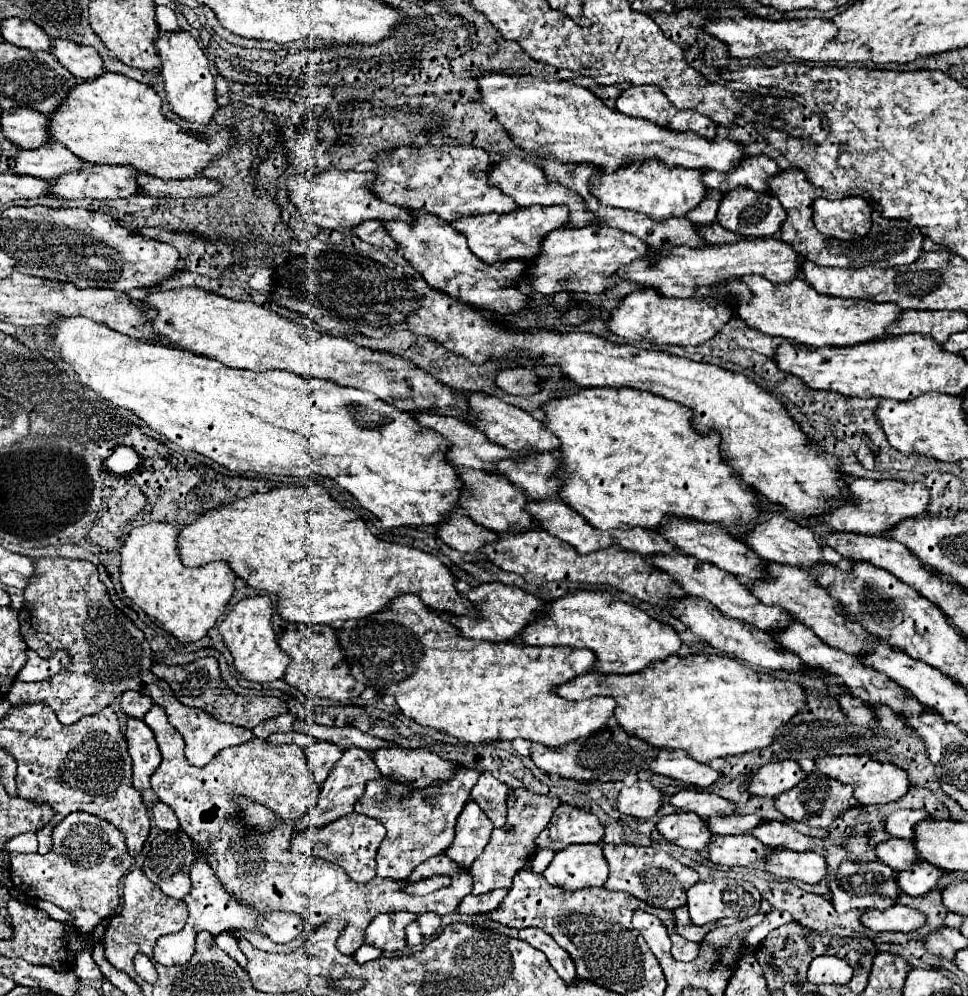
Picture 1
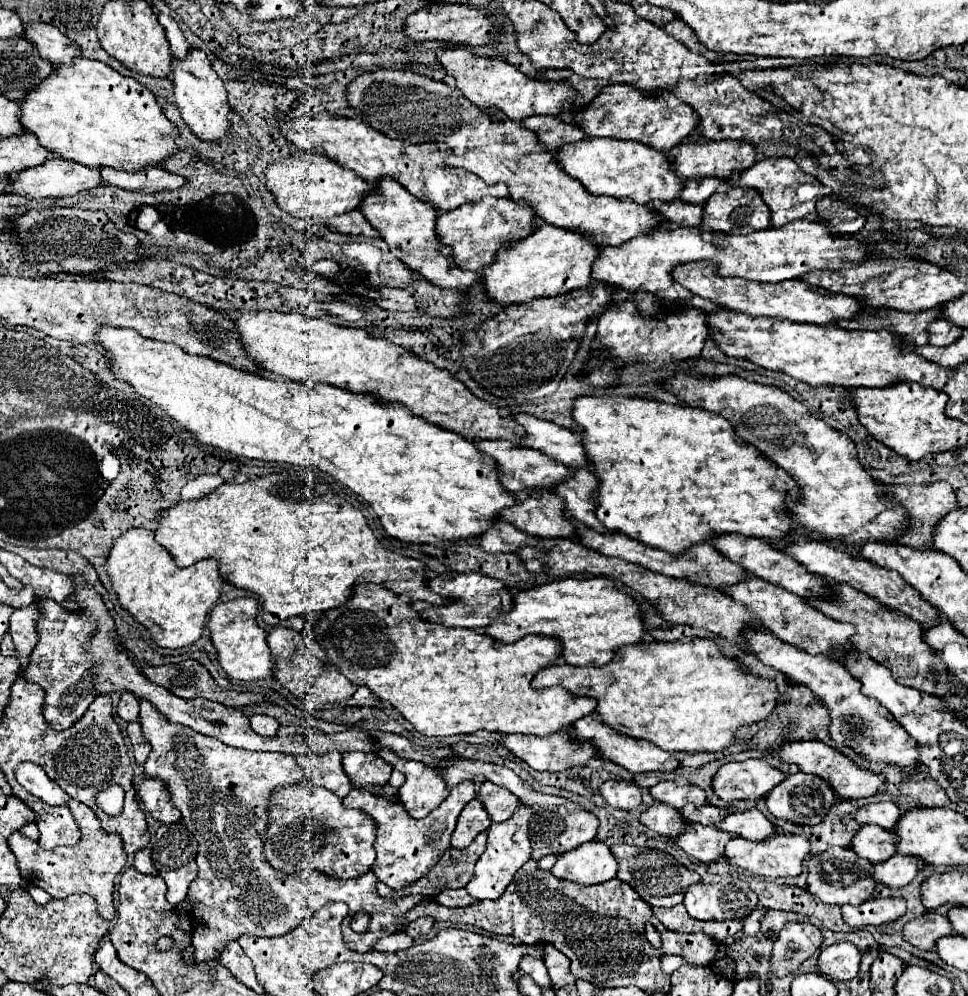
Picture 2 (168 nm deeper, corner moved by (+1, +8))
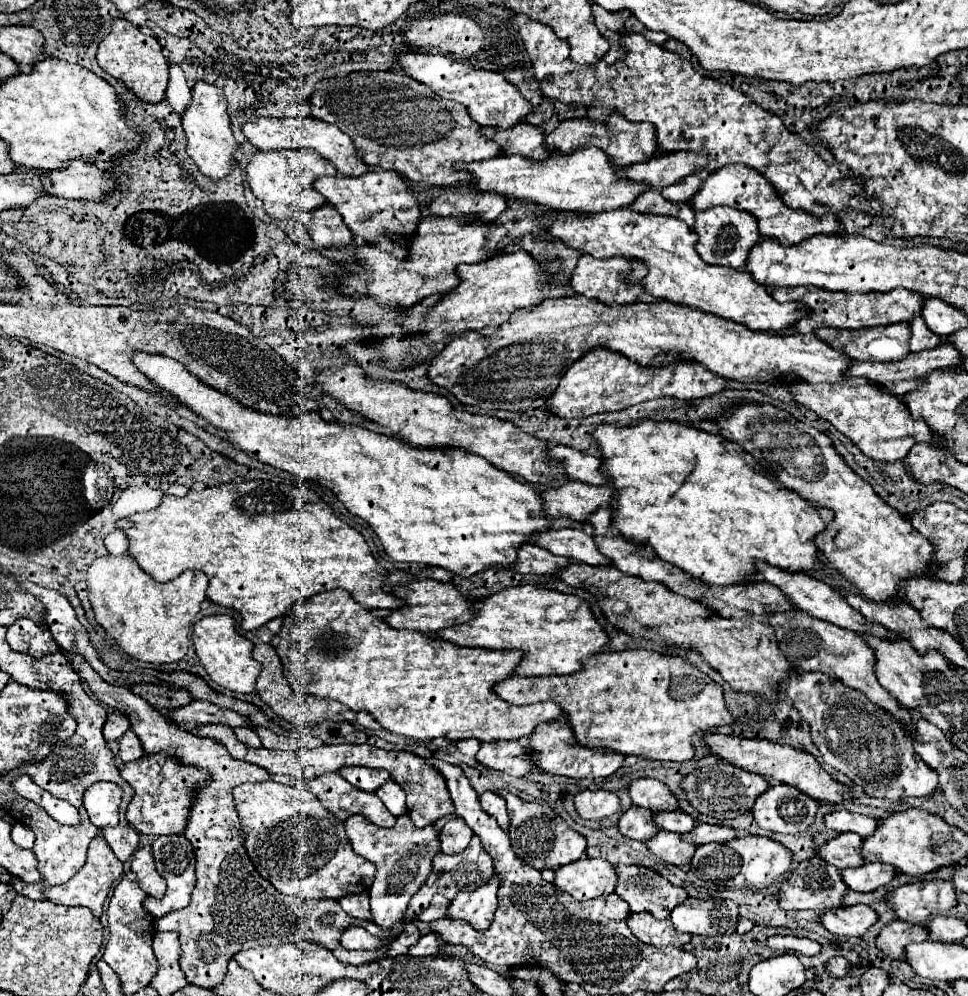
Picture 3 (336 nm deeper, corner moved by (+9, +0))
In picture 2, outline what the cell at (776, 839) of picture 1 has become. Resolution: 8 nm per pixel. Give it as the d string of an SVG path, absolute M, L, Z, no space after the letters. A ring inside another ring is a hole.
M750 809L750 811L734 811L730 813L720 825L722 831L728 831L732 835L750 839L750 841L762 841L768 839L770 835L776 835L776 827L772 821L764 817L762 811Z

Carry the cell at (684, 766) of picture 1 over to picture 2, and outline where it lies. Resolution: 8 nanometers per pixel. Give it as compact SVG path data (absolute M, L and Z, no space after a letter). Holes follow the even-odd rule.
M586 715L586 717L582 717L582 719L578 719L576 723L574 723L574 735L572 737L578 737L580 741L590 741L590 743L594 743L594 747L598 747L598 751L600 751L600 755L604 757L604 759L608 759L608 761L614 761L614 763L618 763L620 767L624 767L624 769L628 769L628 771L632 771L632 773L636 773L636 771L640 771L640 773L670 773L670 771L678 771L680 767L682 767L682 763L672 755L672 753L668 753L668 751L662 751L660 747L654 747L654 743L650 743L650 741L644 741L644 739L634 739L634 737L626 737L626 735L618 735L612 727L608 727L608 725L604 725L602 721L594 721L594 717L592 715Z

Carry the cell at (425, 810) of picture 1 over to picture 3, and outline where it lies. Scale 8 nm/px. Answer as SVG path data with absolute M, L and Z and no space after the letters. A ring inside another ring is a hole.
M354 815L346 821L346 833L348 839L356 851L356 855L362 855L364 859L372 861L376 865L376 877L370 887L370 911L372 911L372 921L382 927L384 931L390 933L388 939L374 937L364 928L350 926L341 935L340 943L346 949L364 949L364 951L376 951L390 941L394 941L404 927L406 921L406 907L410 905L412 895L420 889L420 885L426 881L430 875L432 867L432 857L440 853L440 839L438 831L434 825L428 825L424 829L416 829L410 823L408 815L400 815L396 819L396 825L392 829L382 829L372 823L366 823L362 815Z

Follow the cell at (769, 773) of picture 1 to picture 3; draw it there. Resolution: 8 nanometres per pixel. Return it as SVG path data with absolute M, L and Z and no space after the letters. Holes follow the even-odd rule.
M718 761L716 765L706 765L698 767L692 773L688 773L680 781L680 789L686 793L688 803L700 813L700 815L710 815L718 821L734 819L746 811L752 809L754 801L758 795L762 795L768 789L768 783L762 775L742 771L726 761Z

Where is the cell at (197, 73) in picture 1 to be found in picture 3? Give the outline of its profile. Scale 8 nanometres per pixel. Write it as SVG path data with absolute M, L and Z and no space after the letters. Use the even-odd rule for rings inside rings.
M196 83L192 89L192 105L182 115L182 127L188 139L186 153L194 159L200 173L210 181L224 179L234 165L234 151L238 149L238 141L234 139L230 117L226 113L224 93L208 83Z

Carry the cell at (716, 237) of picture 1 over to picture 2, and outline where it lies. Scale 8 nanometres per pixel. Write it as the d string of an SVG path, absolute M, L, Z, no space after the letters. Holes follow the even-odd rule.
M676 199L674 203L654 203L654 209L678 227L702 227L702 205L690 205Z

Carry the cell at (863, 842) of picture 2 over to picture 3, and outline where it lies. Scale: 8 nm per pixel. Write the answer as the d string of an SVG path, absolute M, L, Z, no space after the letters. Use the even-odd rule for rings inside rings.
M840 833L838 837L816 845L816 855L838 869L860 867L864 865L864 859L860 857L860 847L862 847L860 835Z

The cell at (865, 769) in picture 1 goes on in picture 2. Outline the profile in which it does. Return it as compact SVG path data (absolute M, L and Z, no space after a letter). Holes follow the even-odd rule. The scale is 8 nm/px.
M814 741L788 743L788 745L780 747L778 751L774 751L774 755L778 759L782 759L784 763L796 763L800 767L800 771L804 771L804 773L814 773L814 775L826 779L830 783L830 787L838 793L838 797L842 797L842 799L862 799L862 797L876 795L880 785L886 781L882 773L874 773L874 771L858 767L848 755L842 755L840 751L836 751L834 747L824 745L824 743L814 743Z

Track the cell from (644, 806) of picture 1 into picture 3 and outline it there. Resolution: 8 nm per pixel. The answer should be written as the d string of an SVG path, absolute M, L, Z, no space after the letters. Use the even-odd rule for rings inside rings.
M580 791L574 805L582 819L602 819L620 811L620 799L610 791Z

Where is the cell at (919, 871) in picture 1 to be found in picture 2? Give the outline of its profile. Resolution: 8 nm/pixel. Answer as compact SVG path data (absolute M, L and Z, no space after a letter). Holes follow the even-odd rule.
M896 853L886 863L874 865L874 879L888 887L904 887L918 875L920 869L922 869L920 859Z

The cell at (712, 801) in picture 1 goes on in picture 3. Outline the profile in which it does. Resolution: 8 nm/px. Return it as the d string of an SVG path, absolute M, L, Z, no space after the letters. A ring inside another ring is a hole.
M634 779L628 785L628 795L634 805L646 807L652 813L678 809L678 799L670 793L670 789L664 783L656 779Z

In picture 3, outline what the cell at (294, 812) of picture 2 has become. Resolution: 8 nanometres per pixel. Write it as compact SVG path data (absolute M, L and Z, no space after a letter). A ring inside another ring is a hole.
M262 781L238 785L232 793L246 853L256 871L280 893L302 899L338 899L348 893L368 893L374 881L374 863L352 851L344 823L330 815L310 791Z

